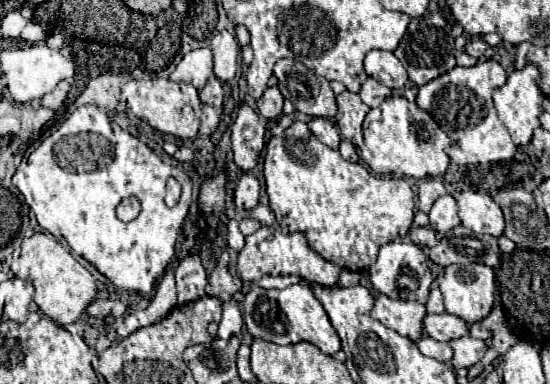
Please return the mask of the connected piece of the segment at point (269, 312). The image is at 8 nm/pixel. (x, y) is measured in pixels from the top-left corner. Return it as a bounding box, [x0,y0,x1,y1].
[242,285,340,355]

